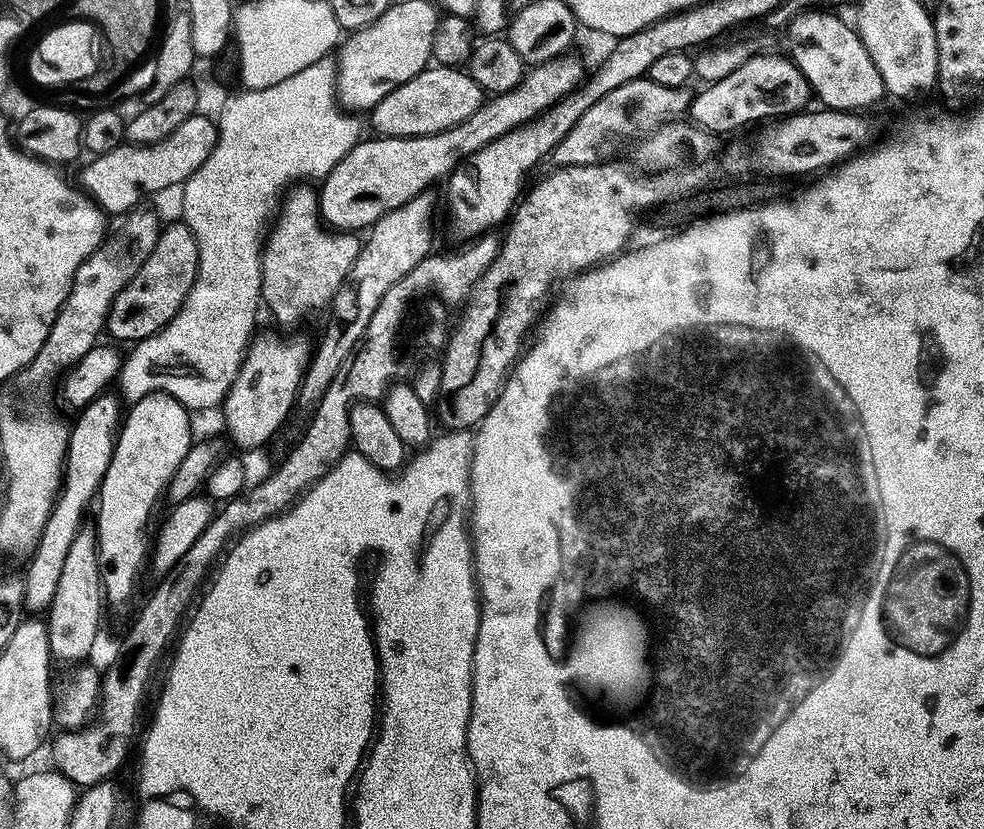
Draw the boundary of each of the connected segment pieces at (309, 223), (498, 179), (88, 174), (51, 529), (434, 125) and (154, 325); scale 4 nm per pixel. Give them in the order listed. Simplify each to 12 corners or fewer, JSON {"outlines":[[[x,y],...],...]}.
{"outlines":[[[315,187],[267,233],[262,300],[282,327],[333,307],[360,256]],[[574,98],[452,173],[462,235],[495,233],[586,114]],[[197,114],[157,144],[97,155],[82,188],[127,217],[188,183],[220,141]],[[105,394],[71,425],[64,487],[23,577],[44,614],[84,515],[99,497],[122,424]],[[432,66],[372,112],[379,135],[457,128],[486,103],[465,71]],[[190,226],[163,229],[118,294],[107,335],[156,336],[187,304],[200,273]]]}

